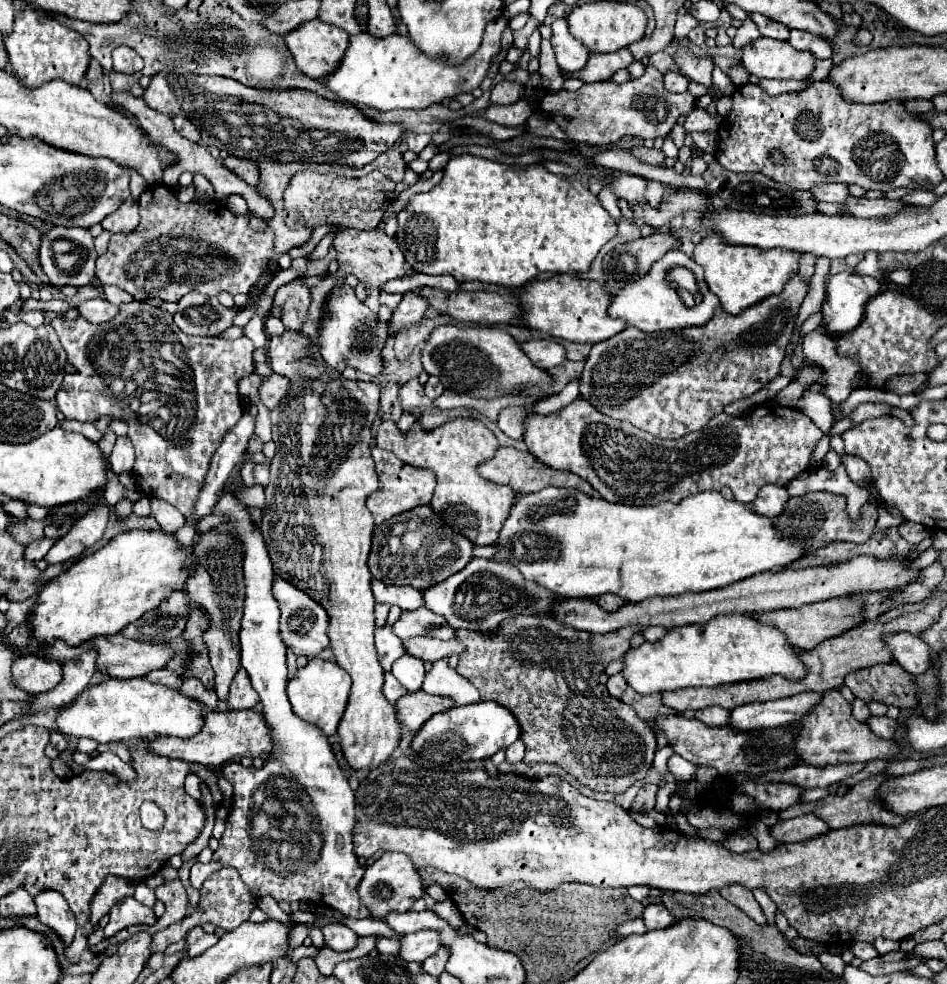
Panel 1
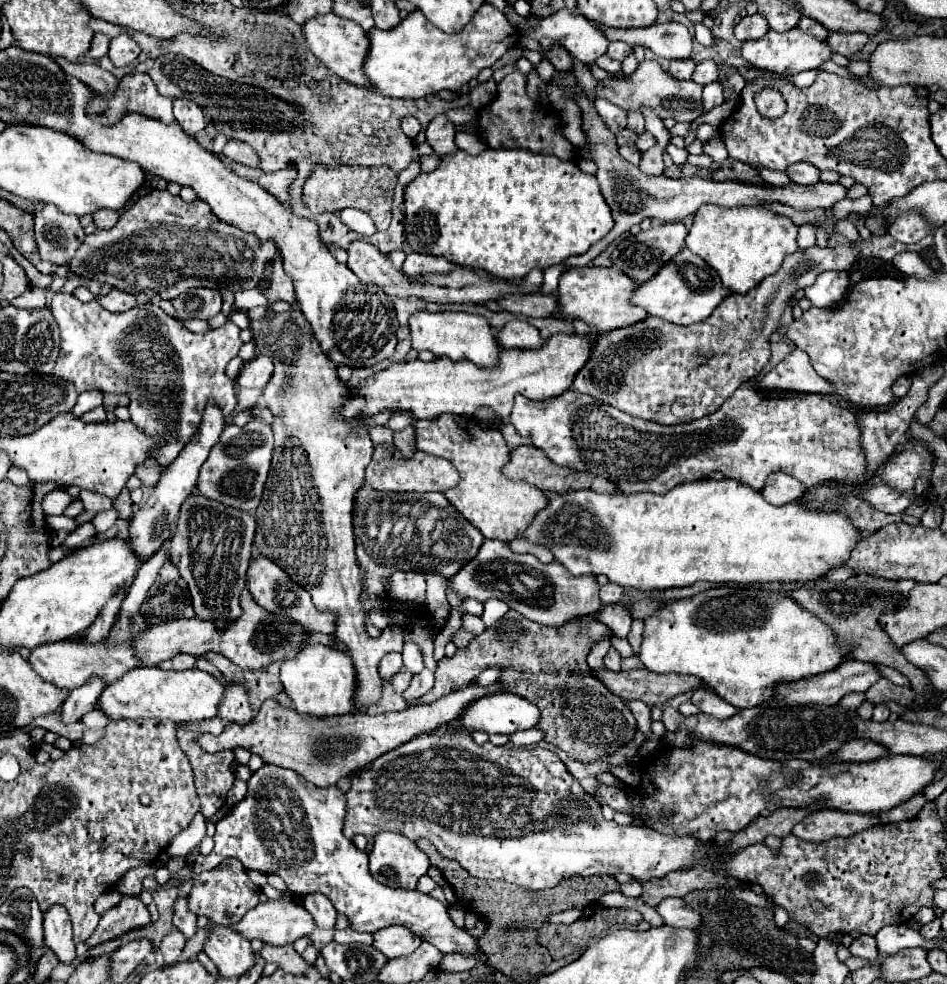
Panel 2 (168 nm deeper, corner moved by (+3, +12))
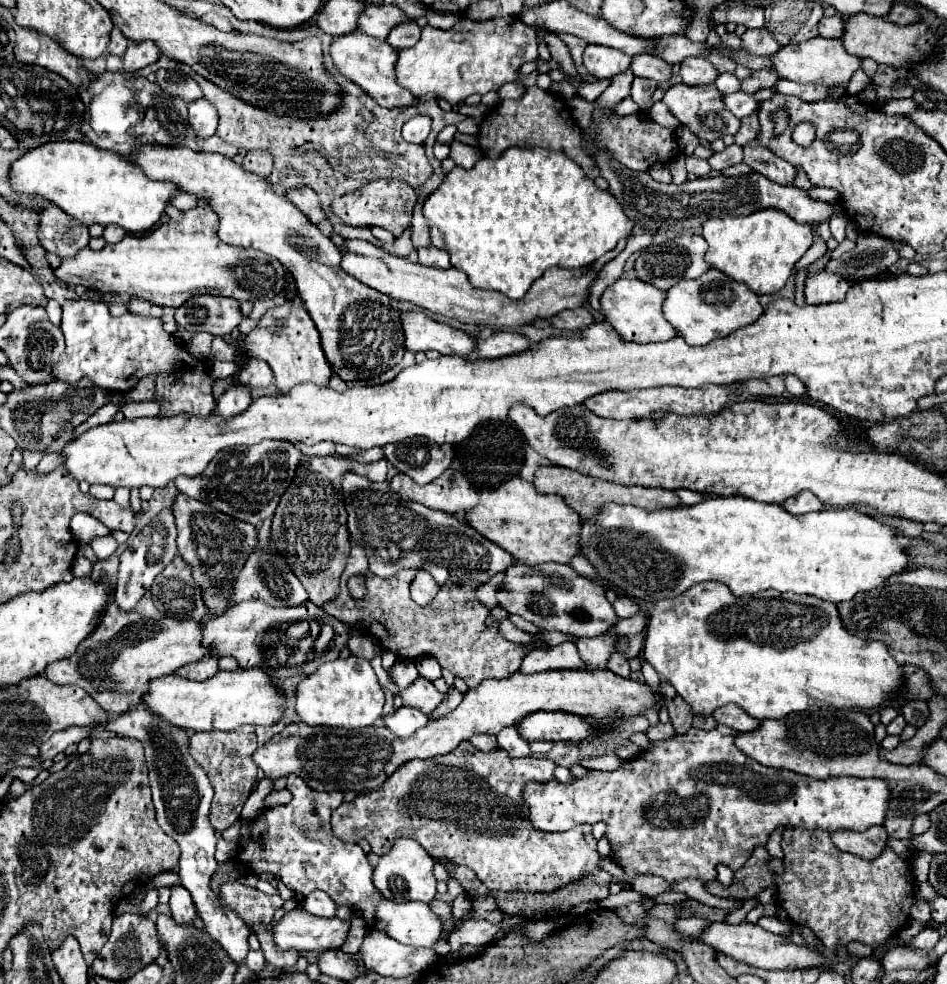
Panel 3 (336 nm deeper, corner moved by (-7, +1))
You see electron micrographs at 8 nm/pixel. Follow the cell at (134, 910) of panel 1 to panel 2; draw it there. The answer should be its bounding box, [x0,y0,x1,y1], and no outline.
[87,895,151,947]

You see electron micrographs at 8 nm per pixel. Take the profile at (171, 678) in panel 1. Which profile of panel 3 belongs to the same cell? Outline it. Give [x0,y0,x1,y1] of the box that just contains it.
[179,658,219,680]

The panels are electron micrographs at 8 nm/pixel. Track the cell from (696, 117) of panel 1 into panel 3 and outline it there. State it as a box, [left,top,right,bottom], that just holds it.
[725,92,759,118]

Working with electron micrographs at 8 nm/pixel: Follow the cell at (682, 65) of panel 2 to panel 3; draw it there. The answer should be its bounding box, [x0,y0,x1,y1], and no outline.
[679,58,719,86]

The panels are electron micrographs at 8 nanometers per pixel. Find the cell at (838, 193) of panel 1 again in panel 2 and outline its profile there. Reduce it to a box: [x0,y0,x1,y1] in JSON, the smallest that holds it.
[787,163,819,185]

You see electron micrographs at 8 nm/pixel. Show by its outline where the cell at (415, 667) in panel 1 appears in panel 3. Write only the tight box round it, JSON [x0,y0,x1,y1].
[415,658,441,680]

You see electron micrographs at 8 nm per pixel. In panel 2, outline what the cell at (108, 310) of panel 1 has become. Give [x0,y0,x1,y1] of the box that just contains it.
[95,289,137,311]

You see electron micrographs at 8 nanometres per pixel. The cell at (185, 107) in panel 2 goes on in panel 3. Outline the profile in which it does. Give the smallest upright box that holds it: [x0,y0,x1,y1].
[189,98,217,138]

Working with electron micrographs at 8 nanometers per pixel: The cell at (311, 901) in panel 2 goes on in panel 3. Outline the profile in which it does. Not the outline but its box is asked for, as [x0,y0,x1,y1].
[303,892,337,918]

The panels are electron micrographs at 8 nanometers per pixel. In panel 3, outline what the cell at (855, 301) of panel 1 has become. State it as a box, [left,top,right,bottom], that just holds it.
[803,270,851,304]

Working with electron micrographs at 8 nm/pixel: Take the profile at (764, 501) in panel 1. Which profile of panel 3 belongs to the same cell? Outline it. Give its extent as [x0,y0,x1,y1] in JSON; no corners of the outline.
[783,492,823,514]

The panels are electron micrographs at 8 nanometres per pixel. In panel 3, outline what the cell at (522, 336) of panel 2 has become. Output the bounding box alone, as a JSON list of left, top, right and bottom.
[475,332,531,358]

